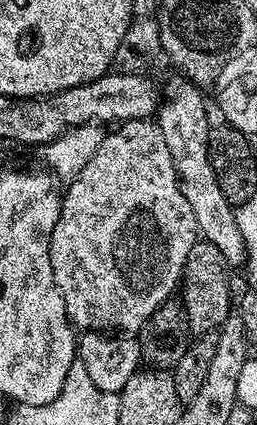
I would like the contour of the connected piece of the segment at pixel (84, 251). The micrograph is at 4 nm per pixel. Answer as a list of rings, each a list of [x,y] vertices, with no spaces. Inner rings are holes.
[[[129,119],[127,123],[117,124],[111,133],[103,134],[100,149],[92,153],[92,161],[80,169],[75,179],[69,180],[67,189],[62,195],[62,212],[56,221],[56,229],[52,229],[50,238],[50,256],[52,257],[52,273],[56,277],[56,285],[64,297],[66,312],[71,324],[79,332],[100,331],[103,333],[137,333],[144,324],[160,309],[165,299],[171,298],[179,290],[182,281],[182,266],[192,253],[192,245],[199,242],[200,232],[196,225],[196,217],[192,217],[192,205],[182,192],[182,184],[178,181],[178,174],[172,165],[172,153],[168,153],[168,145],[164,145],[164,133],[160,133],[157,122],[149,119]]]

